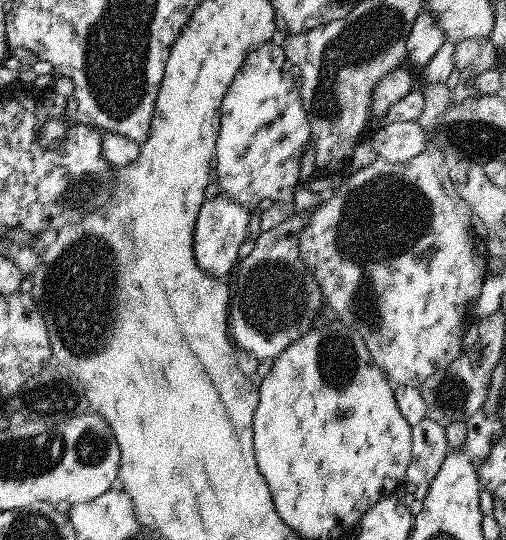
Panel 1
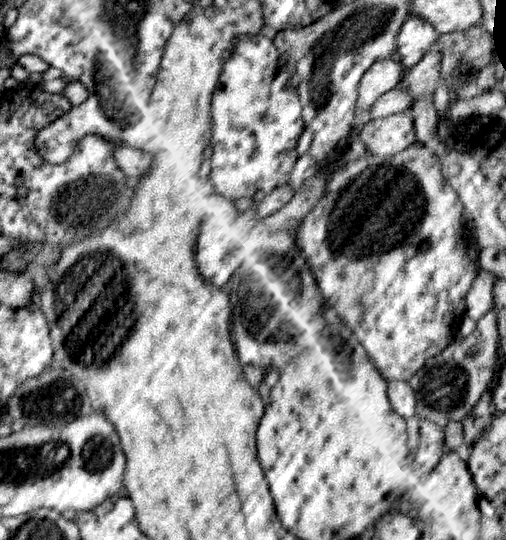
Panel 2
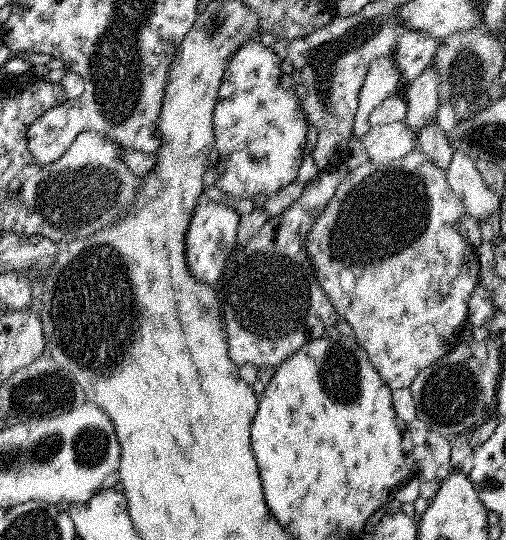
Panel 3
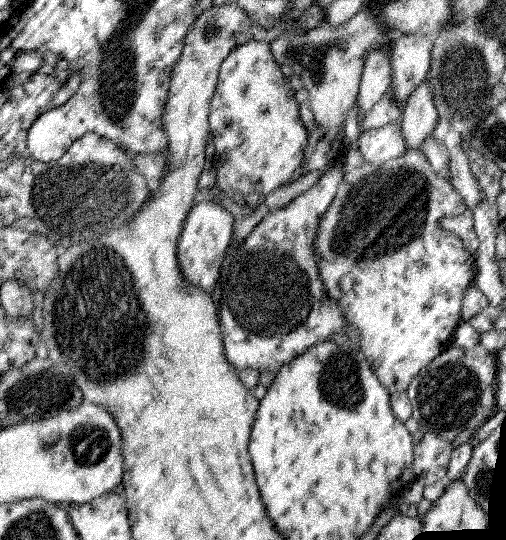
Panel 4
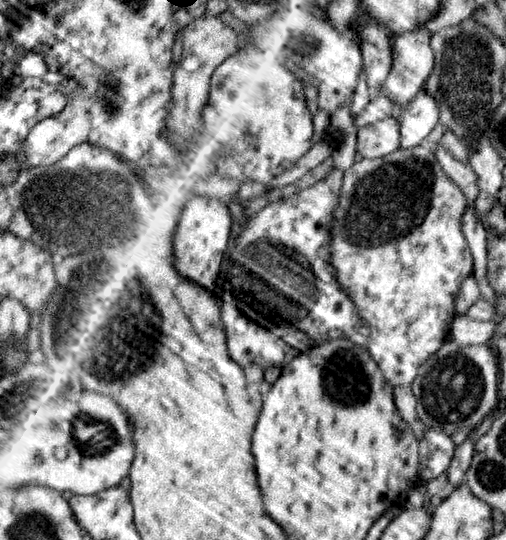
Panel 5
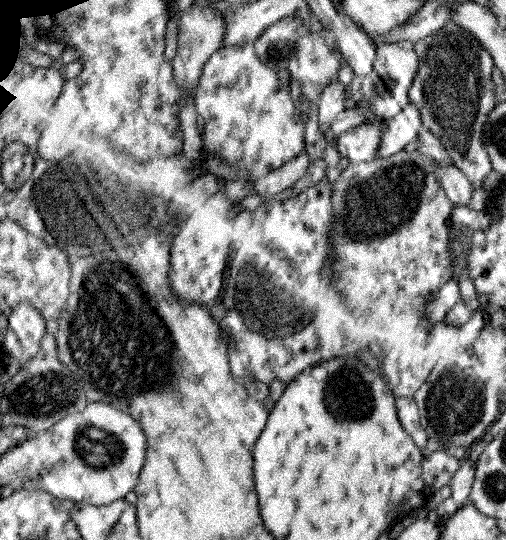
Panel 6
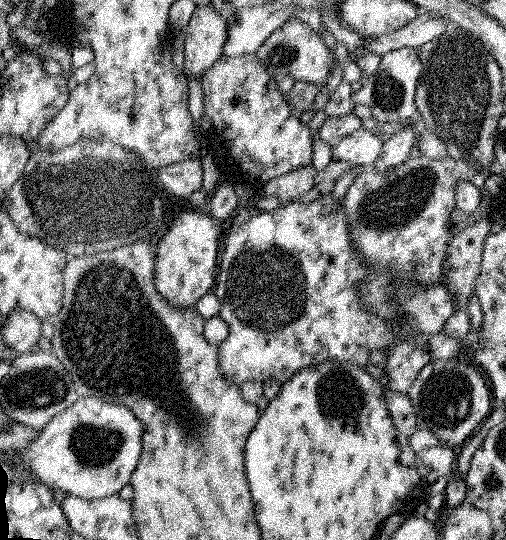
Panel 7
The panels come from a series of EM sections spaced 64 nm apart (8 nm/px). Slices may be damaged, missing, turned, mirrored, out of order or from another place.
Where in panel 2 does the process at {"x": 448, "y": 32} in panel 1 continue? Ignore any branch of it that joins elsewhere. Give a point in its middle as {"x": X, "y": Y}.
{"x": 452, "y": 4}

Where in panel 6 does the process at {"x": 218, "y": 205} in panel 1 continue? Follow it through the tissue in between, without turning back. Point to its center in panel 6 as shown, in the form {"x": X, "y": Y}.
{"x": 198, "y": 255}

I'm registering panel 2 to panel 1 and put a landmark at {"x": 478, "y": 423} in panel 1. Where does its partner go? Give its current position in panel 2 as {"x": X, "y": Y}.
{"x": 473, "y": 416}

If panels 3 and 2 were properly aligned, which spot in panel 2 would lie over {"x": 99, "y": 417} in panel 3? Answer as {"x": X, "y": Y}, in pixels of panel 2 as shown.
{"x": 104, "y": 424}

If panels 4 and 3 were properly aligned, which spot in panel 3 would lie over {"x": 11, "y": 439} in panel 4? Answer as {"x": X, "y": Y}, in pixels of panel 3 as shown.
{"x": 11, "y": 439}

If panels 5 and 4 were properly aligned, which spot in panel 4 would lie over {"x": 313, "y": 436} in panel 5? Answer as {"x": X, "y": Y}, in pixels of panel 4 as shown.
{"x": 308, "y": 444}

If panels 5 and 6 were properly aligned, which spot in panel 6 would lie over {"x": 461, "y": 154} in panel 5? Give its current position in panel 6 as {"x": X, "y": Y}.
{"x": 448, "y": 158}

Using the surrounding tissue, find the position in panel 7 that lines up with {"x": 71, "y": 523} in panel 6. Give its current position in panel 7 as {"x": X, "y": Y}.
{"x": 63, "y": 519}

